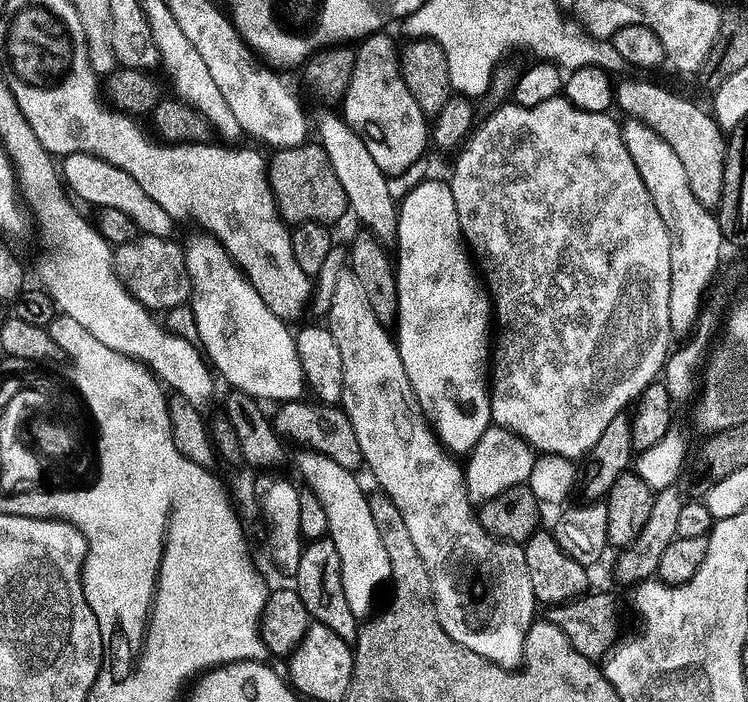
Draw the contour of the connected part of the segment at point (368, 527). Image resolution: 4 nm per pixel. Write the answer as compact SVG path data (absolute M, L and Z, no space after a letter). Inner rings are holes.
M311 450L304 453L300 472L308 479L310 491L318 494L318 498L322 498L322 506L326 506L326 518L330 518L330 539L334 546L338 546L338 555L342 557L342 586L346 586L346 602L350 602L350 610L354 610L357 621L367 621L373 615L376 591L392 579L390 554L386 554L384 539L378 530L378 522L374 522L372 507L362 491L361 481L356 481L353 473L338 466L330 457Z

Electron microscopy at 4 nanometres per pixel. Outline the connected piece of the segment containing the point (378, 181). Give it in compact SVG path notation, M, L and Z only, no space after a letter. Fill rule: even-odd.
M324 111L328 112L322 113L318 118L318 140L327 152L342 188L346 190L349 209L354 216L356 214L363 227L374 233L385 248L395 249L400 217L398 202L390 194L389 177L379 169L378 162L371 157L370 150L362 142L361 136L349 126L347 120L337 111Z

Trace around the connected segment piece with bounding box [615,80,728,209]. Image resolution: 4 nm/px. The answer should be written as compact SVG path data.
M624 80L615 85L615 103L625 113L625 117L642 122L666 142L678 154L690 179L694 196L707 208L715 209L724 199L726 158L728 141L713 113L706 107L699 108L692 100L670 92L660 84L648 80Z

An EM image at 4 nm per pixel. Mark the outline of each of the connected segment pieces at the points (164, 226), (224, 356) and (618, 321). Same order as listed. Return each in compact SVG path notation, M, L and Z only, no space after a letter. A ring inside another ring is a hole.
M72 155L65 159L62 166L62 180L73 193L77 192L88 204L100 204L101 209L113 208L122 210L122 214L130 214L130 218L135 222L137 229L144 236L158 236L168 238L173 235L174 221L130 174L118 170L118 166L110 166L106 161L92 155Z
M200 234L200 237L187 244L185 256L192 280L193 296L190 305L196 317L199 345L213 369L224 376L233 391L254 396L261 402L278 400L281 405L285 405L303 401L306 396L306 385L293 329L288 329L291 327L279 316L275 316L270 306L266 306L262 294L254 290L252 283L233 262L232 256L216 237Z
M561 98L542 102L542 106L533 108L522 108L515 102L508 102L497 107L488 117L489 120L484 125L481 123L463 145L450 183L464 239L471 255L478 261L483 283L494 305L494 324L498 335L494 340L494 355L490 360L492 422L495 427L520 436L536 454L561 456L580 462L580 459L588 458L599 446L602 434L609 429L610 422L627 413L630 409L628 407L631 404L633 407L644 391L657 383L665 371L670 355L668 347L674 343L670 326L672 235L670 230L666 230L666 222L662 222L662 214L658 214L658 206L654 206L650 198L650 190L646 190L646 182L642 182L642 174L630 156L621 125L615 124L611 115L588 113L567 98Z

